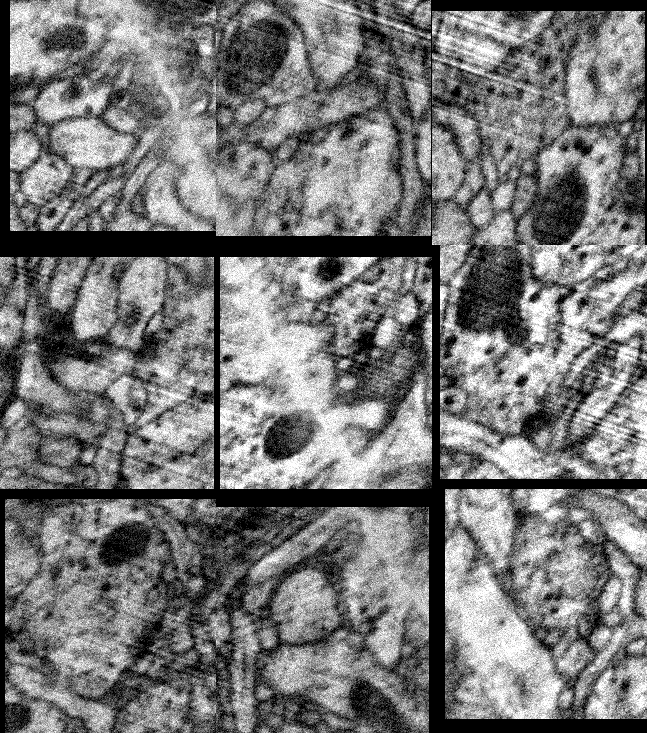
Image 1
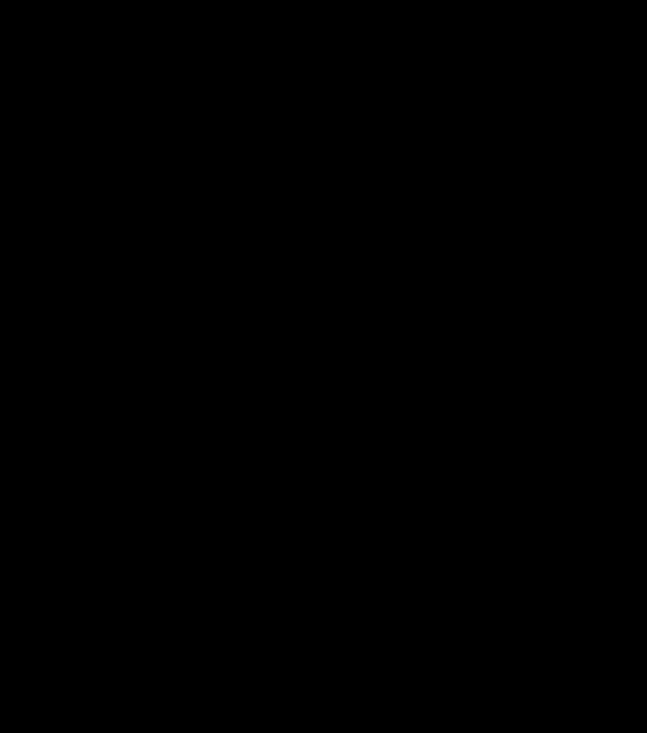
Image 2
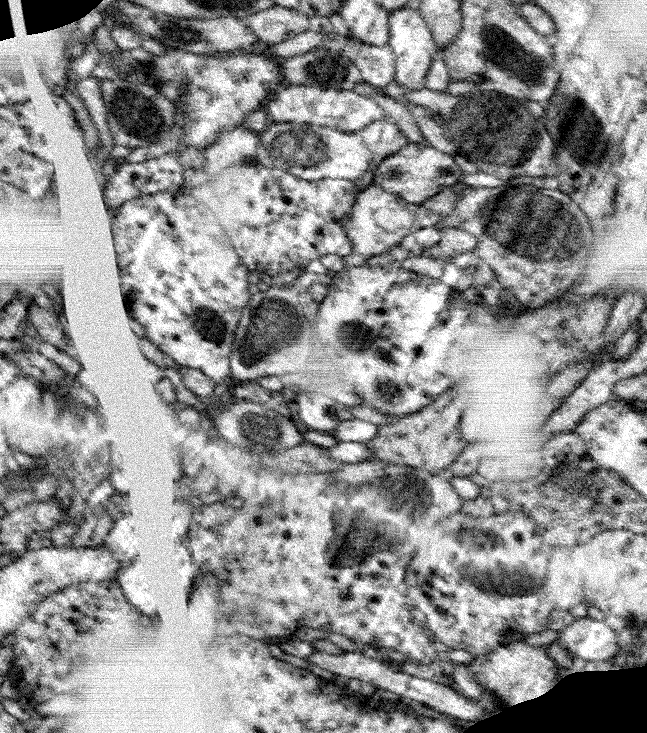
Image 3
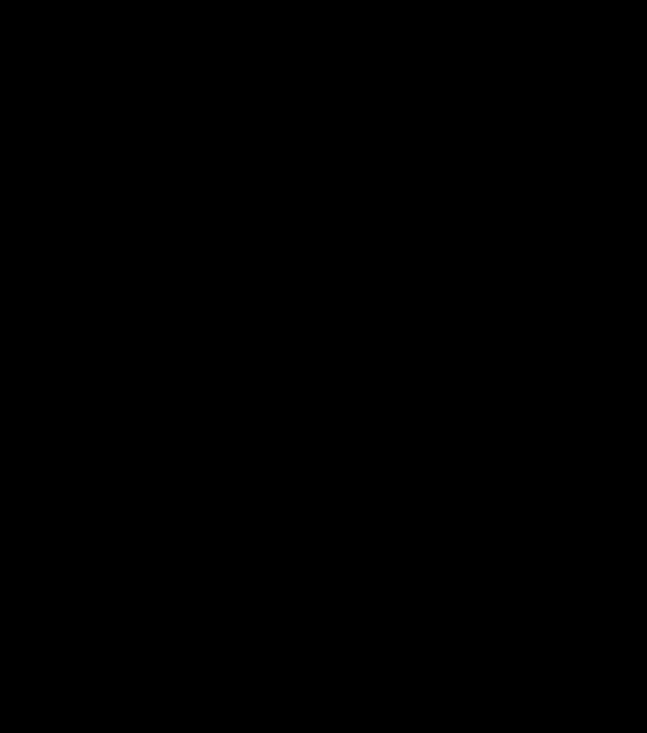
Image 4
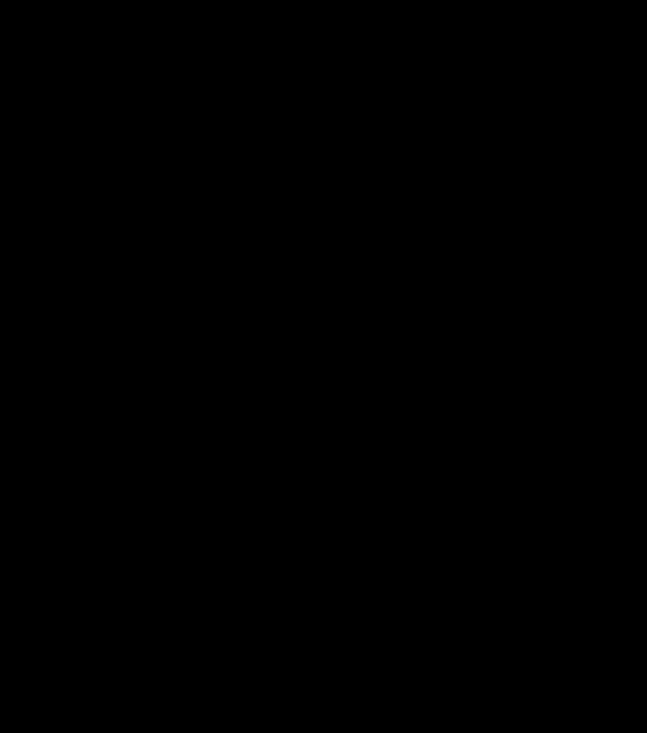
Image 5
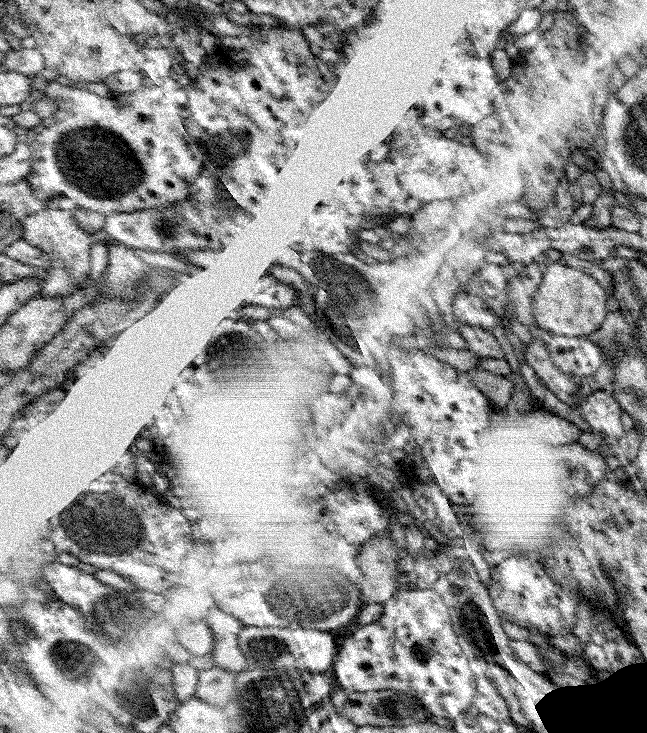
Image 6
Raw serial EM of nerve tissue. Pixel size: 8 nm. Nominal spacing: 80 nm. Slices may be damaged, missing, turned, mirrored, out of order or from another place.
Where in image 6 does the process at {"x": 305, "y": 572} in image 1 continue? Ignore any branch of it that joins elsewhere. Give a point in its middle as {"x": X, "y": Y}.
{"x": 571, "y": 303}

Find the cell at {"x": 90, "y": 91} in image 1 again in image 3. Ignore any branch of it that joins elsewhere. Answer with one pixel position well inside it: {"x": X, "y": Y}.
{"x": 440, "y": 13}

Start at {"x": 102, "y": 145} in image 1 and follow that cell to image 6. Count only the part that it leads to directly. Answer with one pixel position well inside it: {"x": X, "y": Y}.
{"x": 200, "y": 723}

